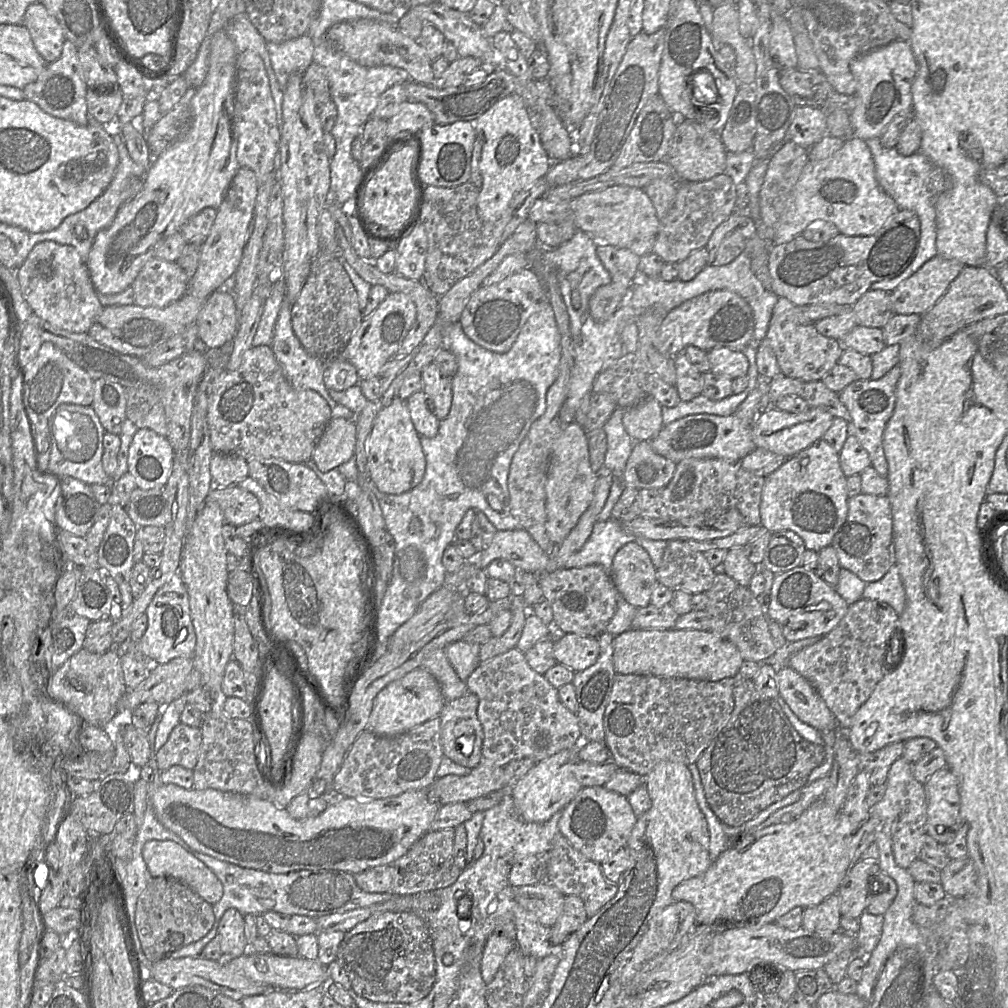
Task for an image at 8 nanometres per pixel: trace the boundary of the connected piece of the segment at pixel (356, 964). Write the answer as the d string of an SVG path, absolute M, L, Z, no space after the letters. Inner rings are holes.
M412 911L374 914L345 932L336 960L347 973L351 988L373 1002L413 1003L426 997L435 981L433 941L424 918Z

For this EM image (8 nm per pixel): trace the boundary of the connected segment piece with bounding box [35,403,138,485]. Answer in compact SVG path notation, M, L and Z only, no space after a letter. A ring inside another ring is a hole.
M61 404L56 408L49 422L49 433L52 437L50 448L44 448L44 453L35 452L36 469L57 477L73 477L88 485L111 485L113 481L117 481L128 472L128 450L137 430L137 426L130 419L124 420L120 433L121 445L117 453L117 469L113 476L109 476L102 465L105 429L92 405Z

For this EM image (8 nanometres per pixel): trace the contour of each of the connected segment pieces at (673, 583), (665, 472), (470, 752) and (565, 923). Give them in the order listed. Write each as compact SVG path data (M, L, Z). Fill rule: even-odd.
M687 540L667 541L662 562L656 569L656 580L672 591L690 595L709 590L717 573L700 551L693 550Z
M649 441L635 442L622 475L624 486L641 489L665 487L674 475L676 464L657 454Z
M466 693L455 700L446 701L440 717L440 743L443 755L453 762L473 769L482 760L484 732L477 717L479 699L473 693Z
M565 895L562 913L550 927L551 944L562 945L588 918L582 899L575 895Z

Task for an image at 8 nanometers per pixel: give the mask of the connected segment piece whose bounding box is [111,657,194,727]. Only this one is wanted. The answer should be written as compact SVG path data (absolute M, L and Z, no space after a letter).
M175 658L167 663L152 664L149 675L136 688L128 689L118 702L116 716L111 727L123 727L129 723L129 714L144 702L167 706L185 692L185 682L193 671L192 658Z

